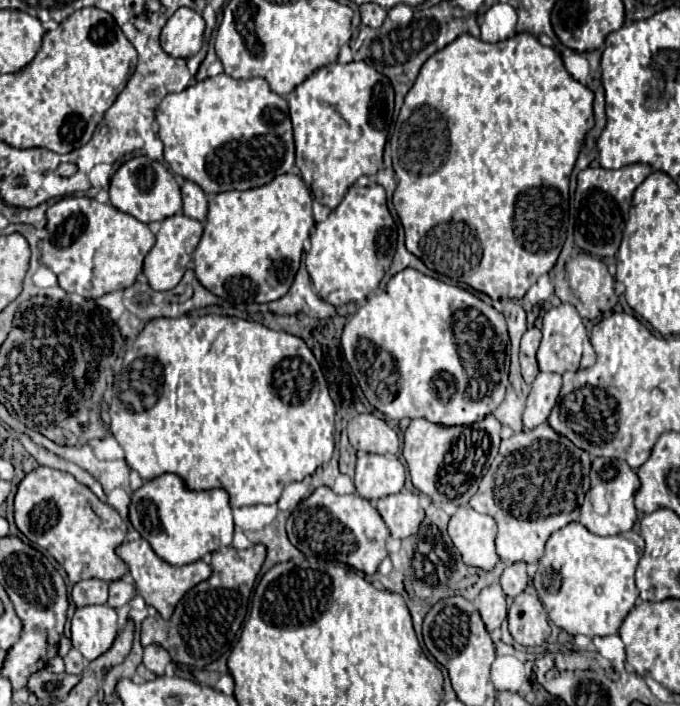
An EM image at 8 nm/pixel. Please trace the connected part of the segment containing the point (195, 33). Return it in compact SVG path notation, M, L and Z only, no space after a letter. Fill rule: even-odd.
M181 7L165 23L161 31L161 47L171 57L193 57L203 45L203 31L203 17L193 9Z

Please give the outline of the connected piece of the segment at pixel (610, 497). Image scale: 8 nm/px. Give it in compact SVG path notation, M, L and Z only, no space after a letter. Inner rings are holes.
M597 457L593 461L591 467L591 485L603 485L607 489L607 503L609 503L609 511L605 515L599 515L593 511L591 501L587 499L581 505L581 515L579 515L579 523L589 529L595 535L617 535L617 533L625 533L633 527L635 519L637 519L637 511L633 507L633 497L635 491L639 489L639 479L635 475L635 471L631 471L631 467L623 461L623 459L603 459Z

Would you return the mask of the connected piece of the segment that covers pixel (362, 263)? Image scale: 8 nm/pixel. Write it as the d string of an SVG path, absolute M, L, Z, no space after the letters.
M381 185L349 187L347 195L329 217L315 225L311 233L311 249L305 255L305 265L317 295L339 307L349 301L363 301L375 291L391 265L397 243L397 225L389 215L385 203L385 189Z

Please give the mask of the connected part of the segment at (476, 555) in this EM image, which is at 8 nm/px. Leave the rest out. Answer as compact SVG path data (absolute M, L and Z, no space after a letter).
M469 505L459 507L459 511L449 519L449 537L461 553L463 563L469 567L491 571L497 565L499 555L495 553L495 535L495 519L473 511Z

